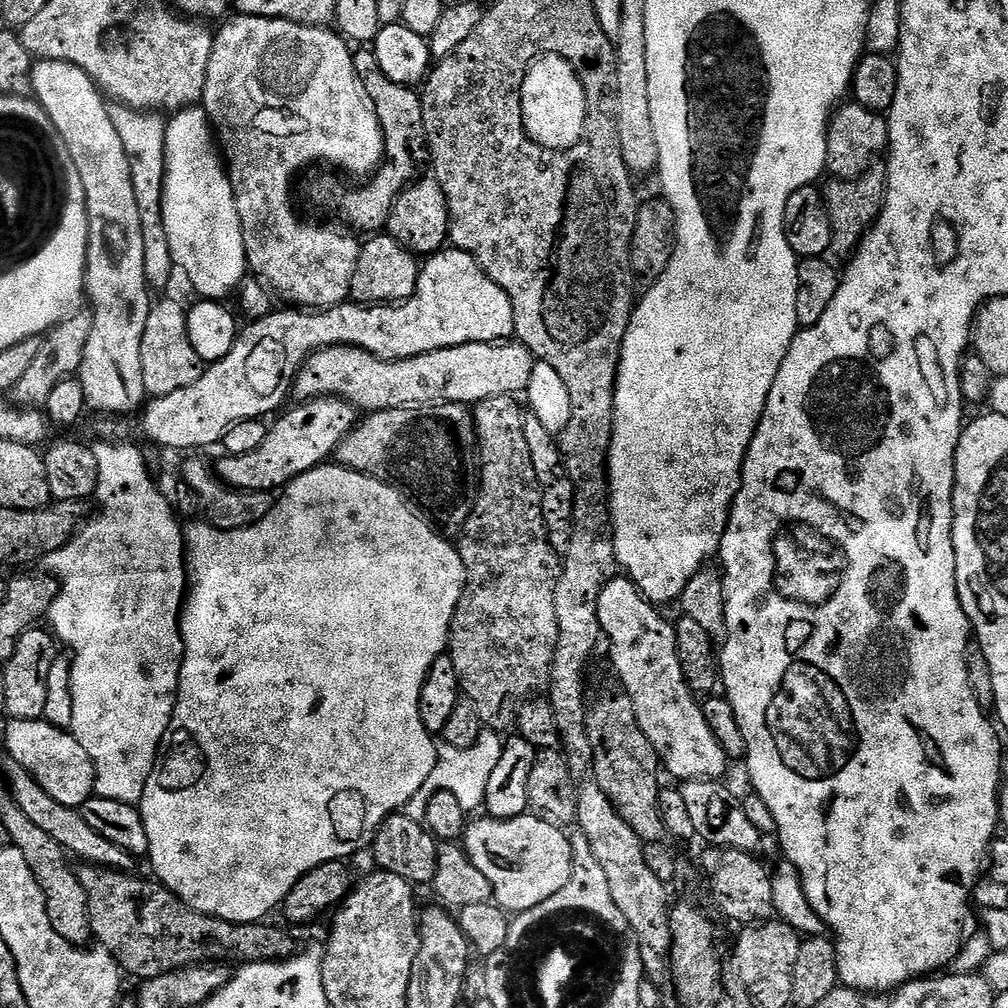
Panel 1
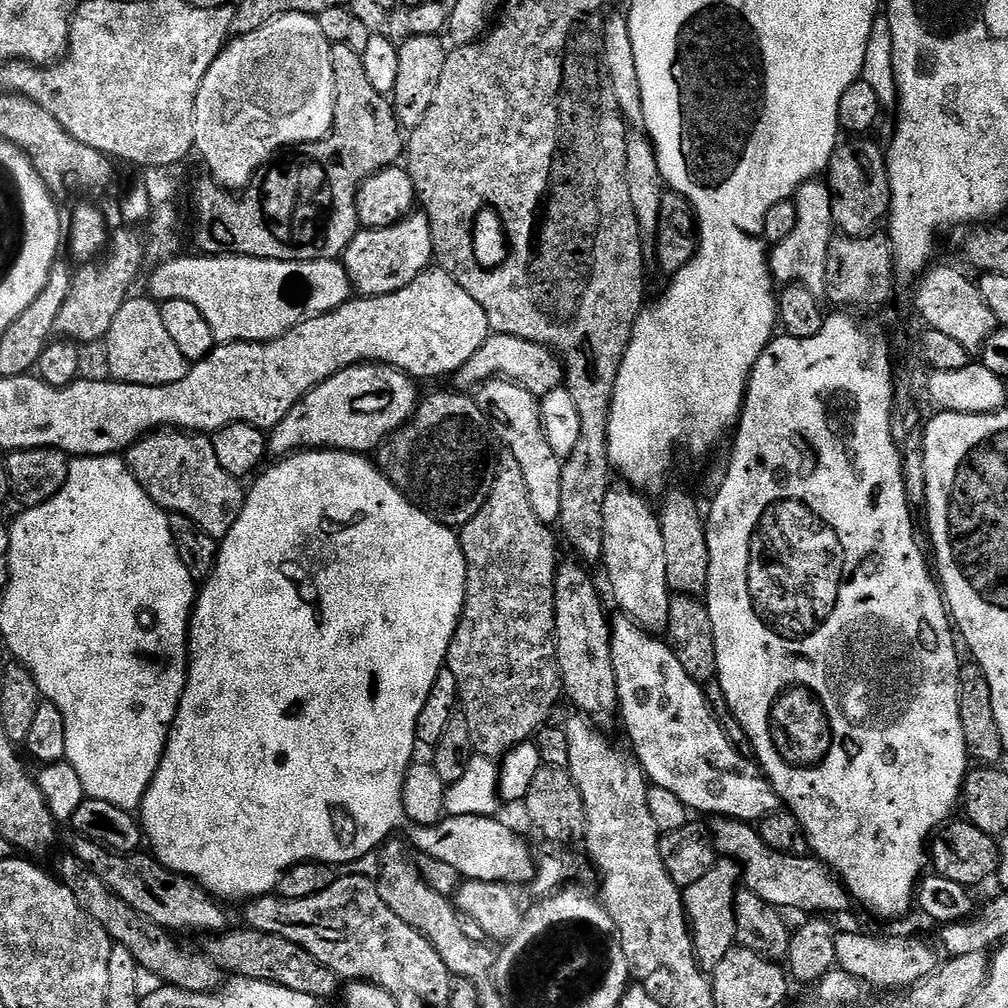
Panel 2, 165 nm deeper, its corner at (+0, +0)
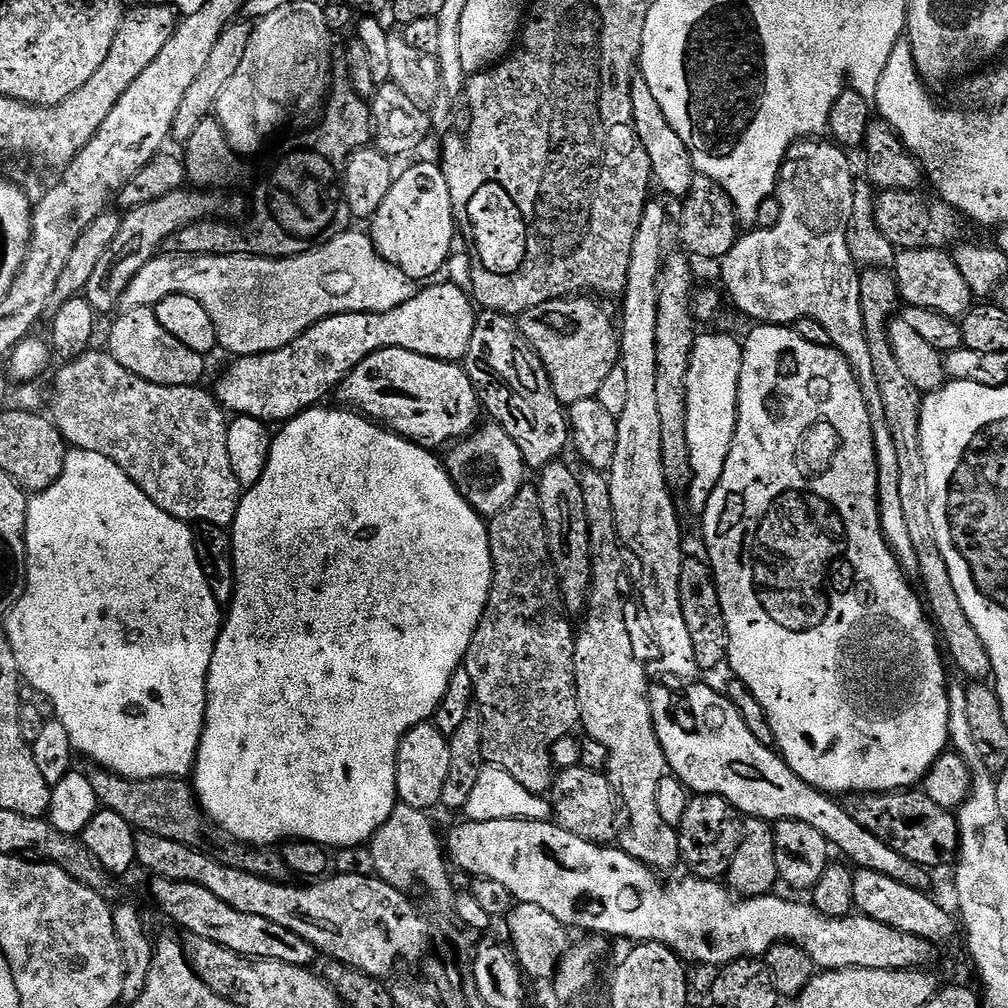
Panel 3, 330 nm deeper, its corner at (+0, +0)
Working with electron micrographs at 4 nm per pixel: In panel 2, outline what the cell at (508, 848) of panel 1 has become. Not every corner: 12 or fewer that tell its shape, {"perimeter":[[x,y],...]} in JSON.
{"perimeter":[[493,815],[417,825],[417,846],[459,856],[463,877],[527,884],[536,860]]}

